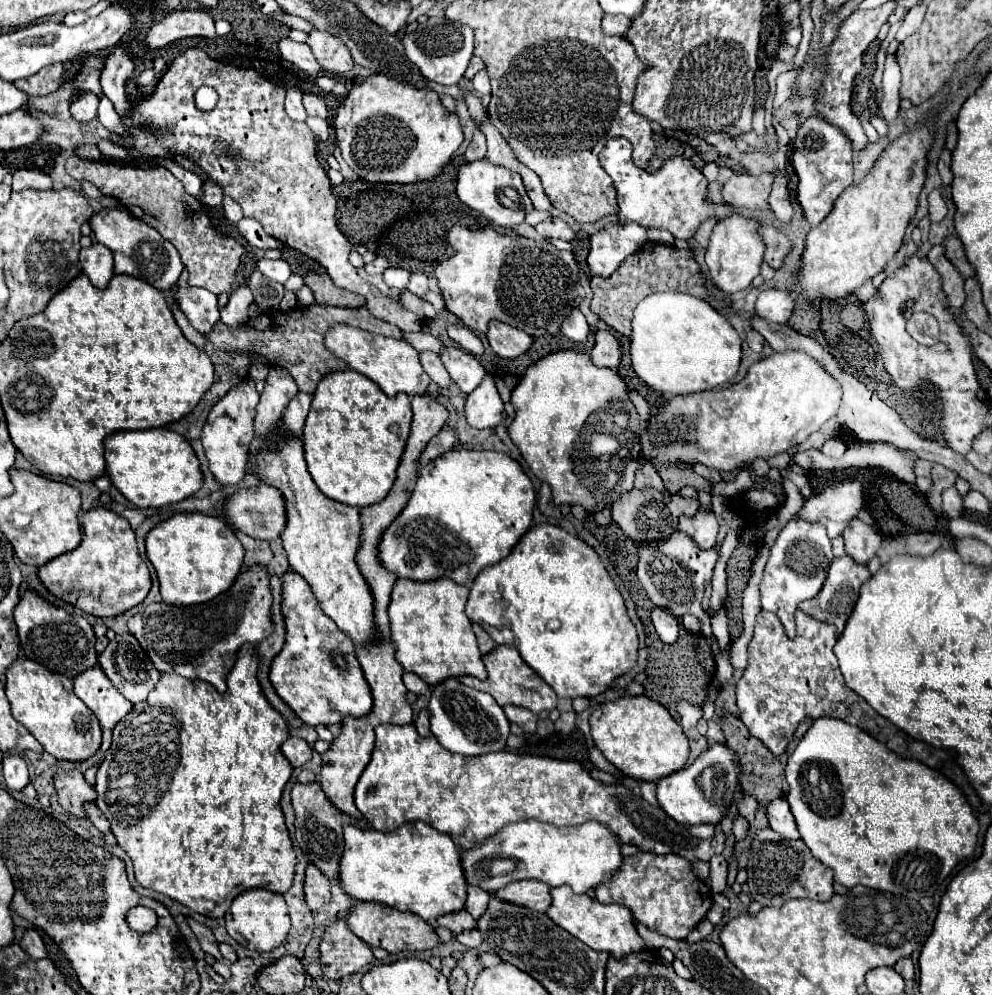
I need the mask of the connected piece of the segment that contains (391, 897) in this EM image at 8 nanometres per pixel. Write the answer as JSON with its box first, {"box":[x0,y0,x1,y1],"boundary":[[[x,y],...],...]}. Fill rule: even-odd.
{"box":[338,823,466,923],"boundary":[[[404,823],[388,833],[346,825],[338,881],[342,891],[354,901],[384,903],[400,911],[410,911],[428,923],[434,923],[440,915],[462,911],[466,903],[466,883],[460,871],[460,849],[452,843],[452,839],[448,839],[448,835],[440,835],[426,823]]]}

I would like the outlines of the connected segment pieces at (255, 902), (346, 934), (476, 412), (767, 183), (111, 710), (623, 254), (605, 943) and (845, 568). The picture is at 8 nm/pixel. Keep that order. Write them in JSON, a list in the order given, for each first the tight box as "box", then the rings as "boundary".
[{"box":[226,891,290,953],"boundary":[[[244,891],[244,895],[238,895],[232,901],[232,907],[226,913],[226,931],[232,939],[236,939],[242,947],[256,951],[256,953],[268,953],[284,943],[288,931],[290,931],[290,917],[282,895],[276,895],[272,891]]]},{"box":[320,919,374,979],"boundary":[[[334,919],[320,941],[320,967],[328,979],[358,973],[374,961],[372,947],[356,937],[344,919]]]},{"box":[466,375,506,429],"boundary":[[[490,375],[466,397],[466,419],[476,429],[494,429],[506,419],[504,403]]]},{"box":[722,173,772,209],"boundary":[[[768,173],[760,177],[730,177],[722,185],[724,201],[744,209],[766,209],[770,191],[772,177]]]},{"box":[74,665,132,729],"boundary":[[[98,665],[74,677],[74,693],[98,715],[102,729],[112,729],[132,709],[132,703],[112,685]]]},{"box":[588,223,646,277],"boundary":[[[608,223],[604,229],[594,233],[590,237],[590,255],[588,255],[588,267],[592,275],[608,277],[616,267],[636,251],[636,247],[642,247],[646,241],[646,229],[636,223]]]},{"box":[546,885,644,959],"boundary":[[[568,885],[552,887],[550,895],[552,895],[552,905],[548,907],[546,915],[558,927],[566,929],[570,935],[584,941],[588,947],[592,947],[596,951],[608,951],[616,959],[622,959],[628,953],[644,949],[644,941],[634,931],[636,927],[632,927],[634,917],[626,907],[622,907],[622,905],[604,905],[604,903],[600,903],[600,901],[588,897],[588,895],[576,895]]]},{"box":[800,555,870,633],"boundary":[[[848,555],[838,557],[838,559],[834,559],[832,565],[830,565],[830,571],[828,571],[828,577],[826,577],[826,581],[824,581],[822,591],[820,591],[816,597],[800,603],[800,609],[802,609],[802,613],[806,613],[806,615],[810,615],[810,617],[814,617],[814,619],[820,619],[820,621],[824,621],[824,623],[836,625],[838,633],[842,633],[842,629],[844,629],[844,625],[846,625],[846,621],[848,621],[848,617],[850,617],[856,601],[858,601],[860,585],[862,585],[866,579],[870,579],[870,571],[868,571],[866,565],[858,565],[858,563],[852,561],[852,557],[848,557]]]}]

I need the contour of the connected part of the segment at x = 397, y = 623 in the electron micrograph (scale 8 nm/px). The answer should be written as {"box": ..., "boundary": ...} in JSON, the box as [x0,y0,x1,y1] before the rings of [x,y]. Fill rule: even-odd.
{"box":[388,579,486,685],"boundary":[[[398,579],[394,583],[388,615],[392,625],[392,641],[396,643],[396,659],[404,671],[416,673],[428,685],[462,675],[486,679],[486,667],[482,663],[470,619],[465,613],[468,593],[470,589],[466,585],[456,585],[450,579]]]}

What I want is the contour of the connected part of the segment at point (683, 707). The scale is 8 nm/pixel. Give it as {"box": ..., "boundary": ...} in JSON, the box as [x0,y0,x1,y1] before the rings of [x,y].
{"box":[676,701,702,731],"boundary":[[[680,701],[676,705],[680,715],[680,724],[684,731],[695,727],[702,717],[702,710],[699,706],[693,706],[686,701]]]}

